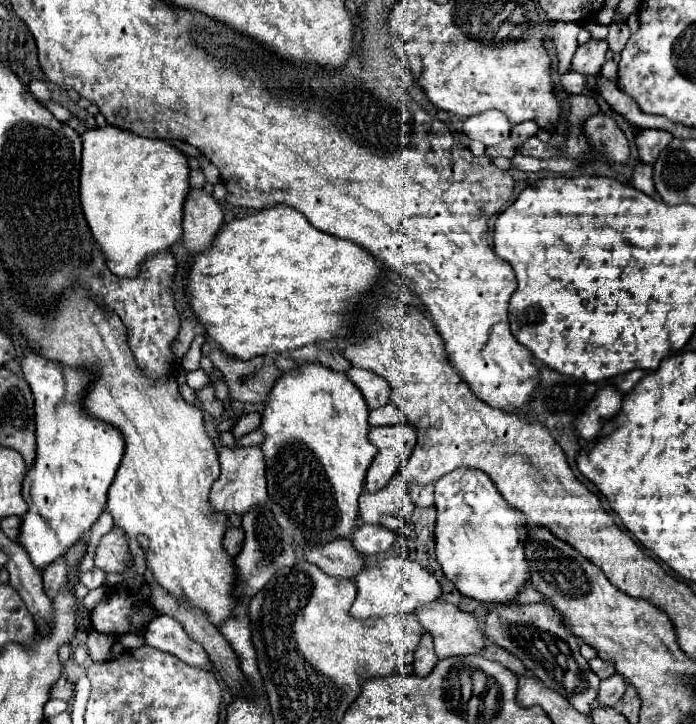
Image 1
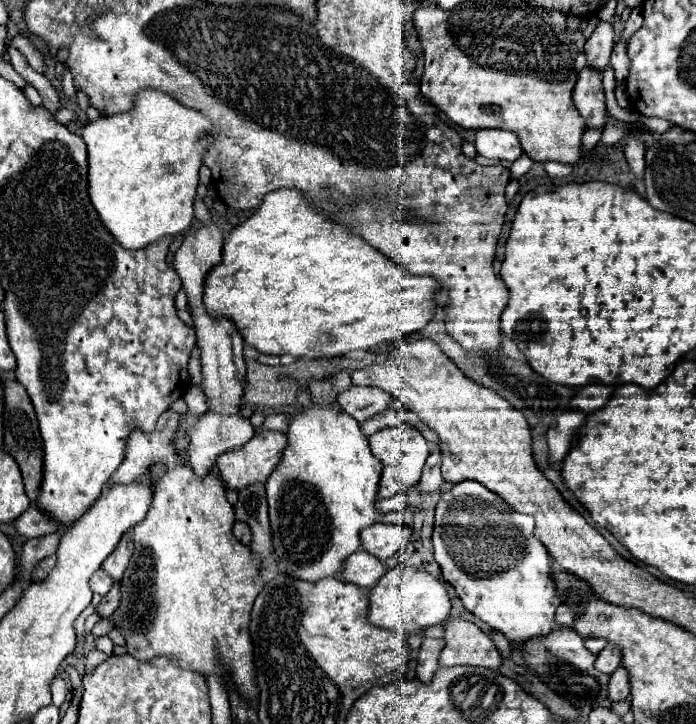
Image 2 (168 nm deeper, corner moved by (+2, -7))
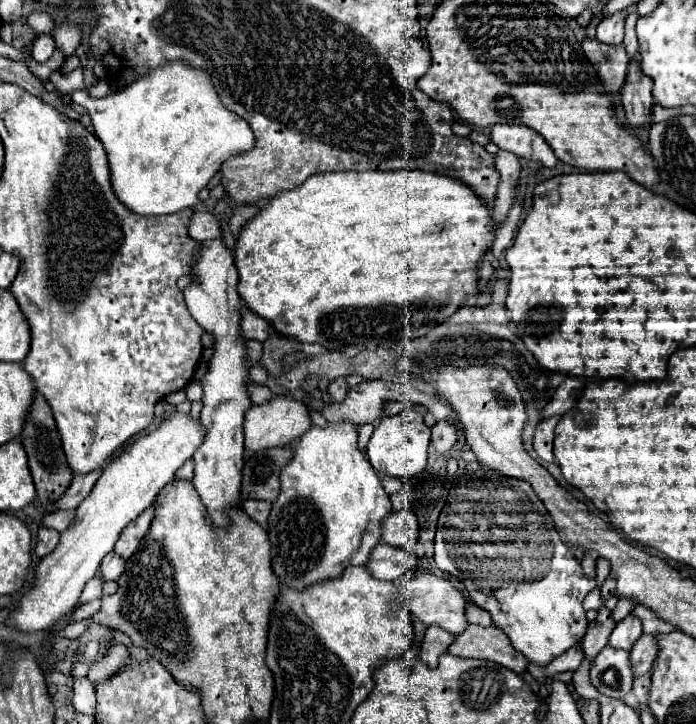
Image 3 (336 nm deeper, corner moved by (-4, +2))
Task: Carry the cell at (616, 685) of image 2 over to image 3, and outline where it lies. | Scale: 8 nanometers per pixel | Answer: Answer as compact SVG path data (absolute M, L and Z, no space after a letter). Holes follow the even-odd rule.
M642 635L632 651L630 651L630 665L634 671L634 677L642 677L644 673L648 673L652 669L654 663L654 655L656 655L656 645L654 645L654 635Z

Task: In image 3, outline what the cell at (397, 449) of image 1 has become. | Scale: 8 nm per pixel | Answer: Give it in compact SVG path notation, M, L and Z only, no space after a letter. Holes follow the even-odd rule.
M404 409L398 415L392 417L382 417L380 423L376 425L368 447L366 447L366 455L372 463L372 467L388 477L414 477L418 473L422 473L422 469L426 467L426 455L428 455L428 445L430 445L430 427L422 421L422 417L412 409Z

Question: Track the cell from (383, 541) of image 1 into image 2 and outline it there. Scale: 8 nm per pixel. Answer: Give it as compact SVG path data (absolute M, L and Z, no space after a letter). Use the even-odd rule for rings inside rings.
M374 524L362 530L362 546L378 560L386 560L402 550L410 538L410 528L404 524Z

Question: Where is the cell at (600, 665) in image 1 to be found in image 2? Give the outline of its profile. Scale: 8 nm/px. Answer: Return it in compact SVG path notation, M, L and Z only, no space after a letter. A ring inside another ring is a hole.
M606 644L606 648L596 658L596 668L600 672L612 674L620 666L620 662L622 662L620 660L620 648L616 648L614 644Z

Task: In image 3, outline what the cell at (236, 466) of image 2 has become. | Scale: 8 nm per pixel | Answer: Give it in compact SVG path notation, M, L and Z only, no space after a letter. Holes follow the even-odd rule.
M274 397L272 401L268 401L264 405L254 405L246 413L244 447L252 453L272 449L272 447L286 447L288 443L296 441L302 433L306 433L310 429L310 425L312 423L310 423L308 409L300 401L294 401L290 397Z

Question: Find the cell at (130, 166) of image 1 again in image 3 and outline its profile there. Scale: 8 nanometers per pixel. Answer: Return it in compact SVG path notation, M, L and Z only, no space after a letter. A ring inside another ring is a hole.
M182 61L168 63L158 71L150 71L126 89L106 95L102 99L90 97L84 89L76 89L70 93L70 101L88 109L94 133L102 141L108 155L114 195L128 211L142 217L172 215L182 209L194 207L198 203L200 189L206 187L206 183L220 169L220 165L228 157L254 147L254 135L250 131L250 125L242 121L242 117L222 107L218 93L210 83L210 75L186 67Z

